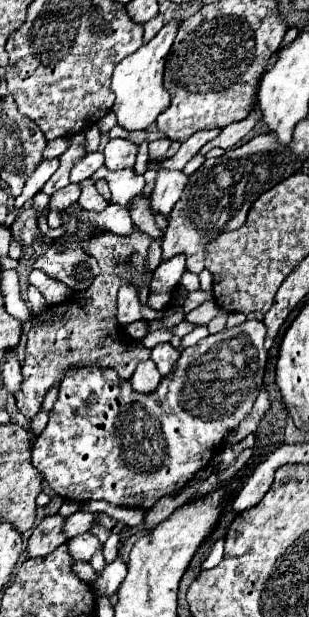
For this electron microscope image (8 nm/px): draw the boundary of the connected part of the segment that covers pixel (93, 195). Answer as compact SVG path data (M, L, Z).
M92 179L82 181L80 187L82 187L82 195L78 199L78 207L82 211L96 211L96 213L100 213L100 211L104 211L108 207L108 203L104 201L104 197L96 191Z

